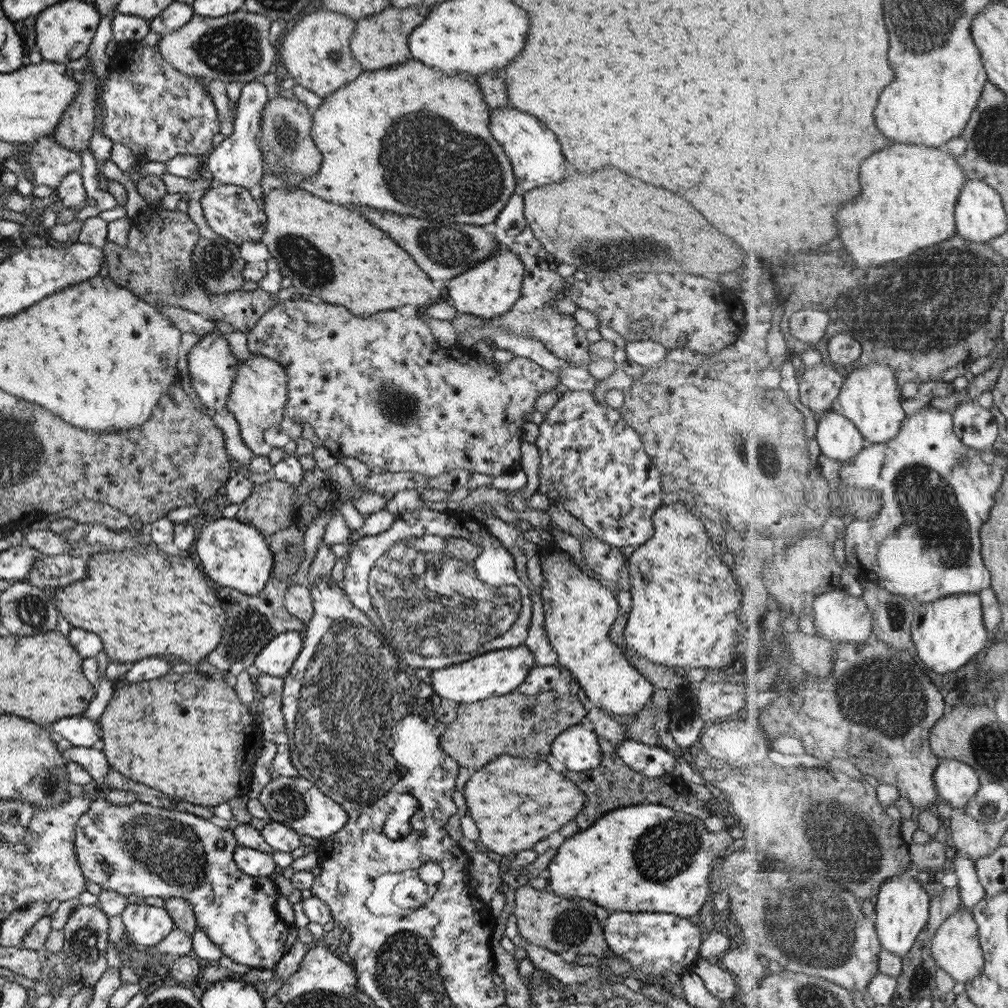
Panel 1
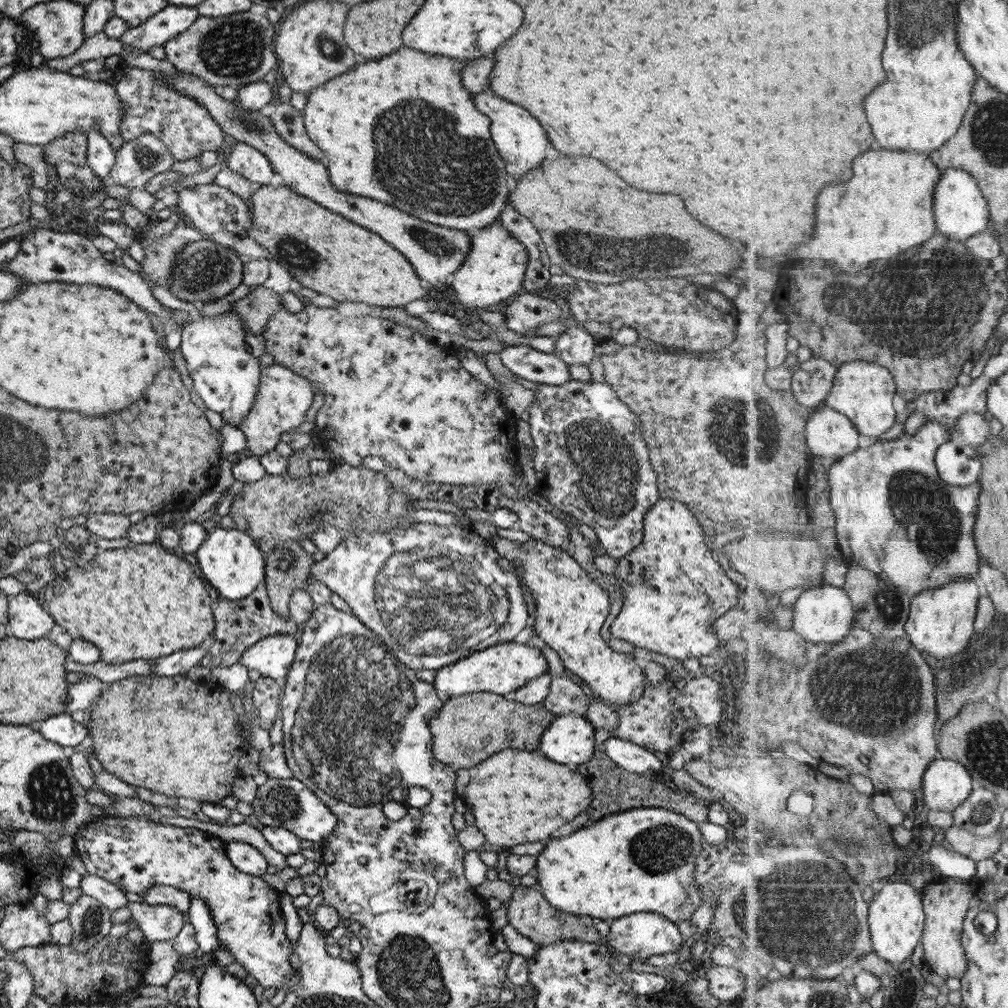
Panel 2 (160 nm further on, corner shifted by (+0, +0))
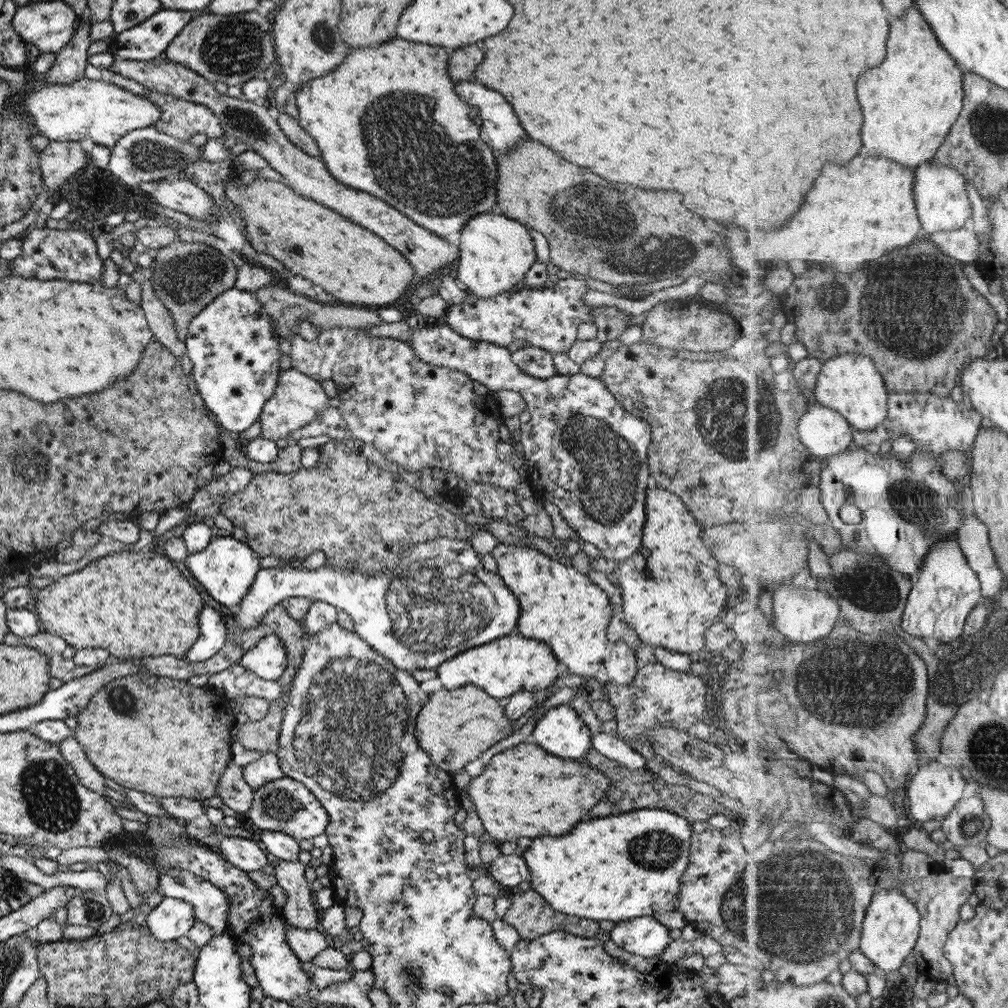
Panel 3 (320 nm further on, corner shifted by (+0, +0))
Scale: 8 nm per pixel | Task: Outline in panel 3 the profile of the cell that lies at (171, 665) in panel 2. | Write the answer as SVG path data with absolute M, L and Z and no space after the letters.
M203 605L198 612L198 637L181 658L186 663L203 662L213 656L225 642L227 628L217 612Z

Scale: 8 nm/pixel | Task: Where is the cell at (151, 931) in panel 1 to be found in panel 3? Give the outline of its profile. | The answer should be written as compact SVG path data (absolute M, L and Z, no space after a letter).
M163 897L152 909L147 909L146 915L146 928L153 938L162 942L185 936L196 921L188 902L169 897Z

